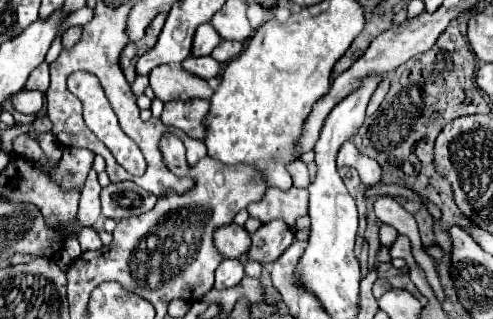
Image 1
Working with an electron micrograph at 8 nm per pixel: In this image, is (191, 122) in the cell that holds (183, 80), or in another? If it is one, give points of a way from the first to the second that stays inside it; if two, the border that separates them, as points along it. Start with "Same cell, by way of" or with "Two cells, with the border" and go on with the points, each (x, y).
Two cells, with the border (165, 103), (172, 100), (183, 100), (185, 102), (186, 100), (196, 98), (210, 100)

